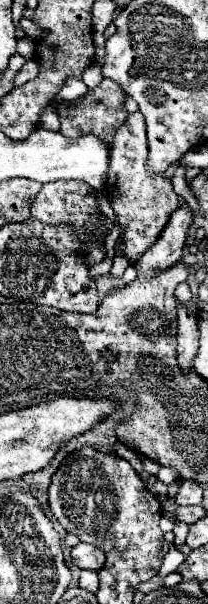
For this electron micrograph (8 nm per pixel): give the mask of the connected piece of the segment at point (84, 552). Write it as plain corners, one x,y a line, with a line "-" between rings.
79,543
71,549
71,561
75,567
79,569
93,569
99,571
105,565
105,555
99,547
95,545
87,545
87,543

